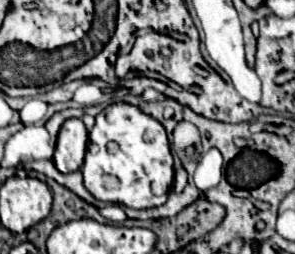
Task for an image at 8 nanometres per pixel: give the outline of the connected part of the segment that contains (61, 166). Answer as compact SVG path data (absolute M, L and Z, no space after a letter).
M67 119L59 131L55 147L55 167L61 173L71 173L81 169L87 149L87 129L81 119Z

